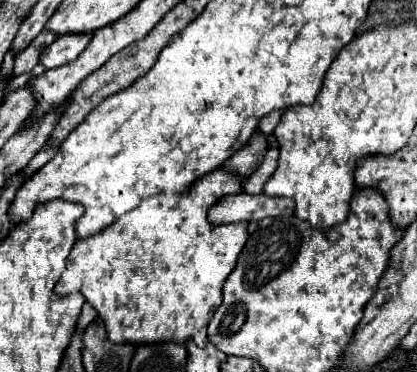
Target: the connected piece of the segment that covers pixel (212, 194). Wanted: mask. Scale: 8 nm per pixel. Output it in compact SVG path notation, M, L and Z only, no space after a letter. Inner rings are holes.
M217 169L215 173L207 173L203 181L197 181L191 187L191 193L159 191L149 197L129 197L131 209L127 215L119 217L113 225L103 229L103 233L75 243L69 259L83 273L81 293L105 321L111 343L131 343L141 347L157 343L185 345L193 341L197 347L207 345L207 323L221 305L223 283L235 269L237 255L249 237L247 223L211 225L207 221L207 209L219 197L239 191L239 181L235 181L235 177L227 177L223 169Z

